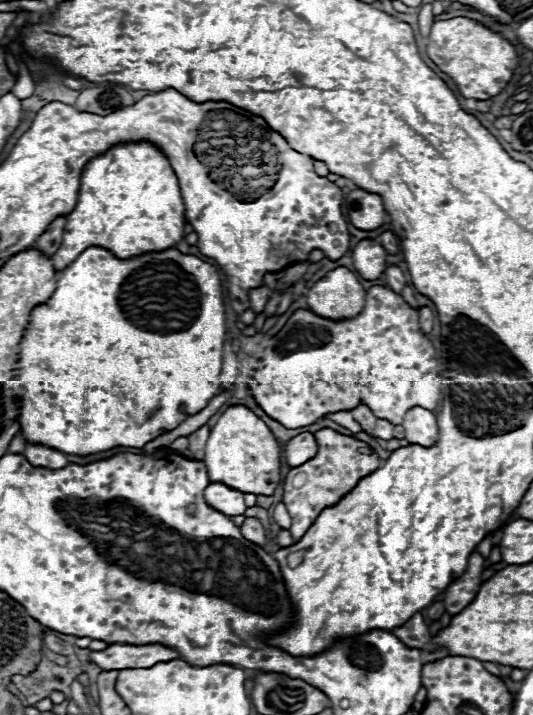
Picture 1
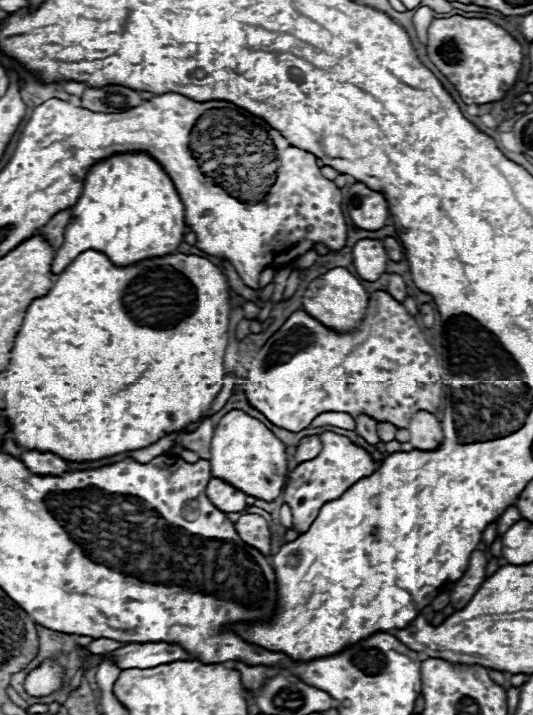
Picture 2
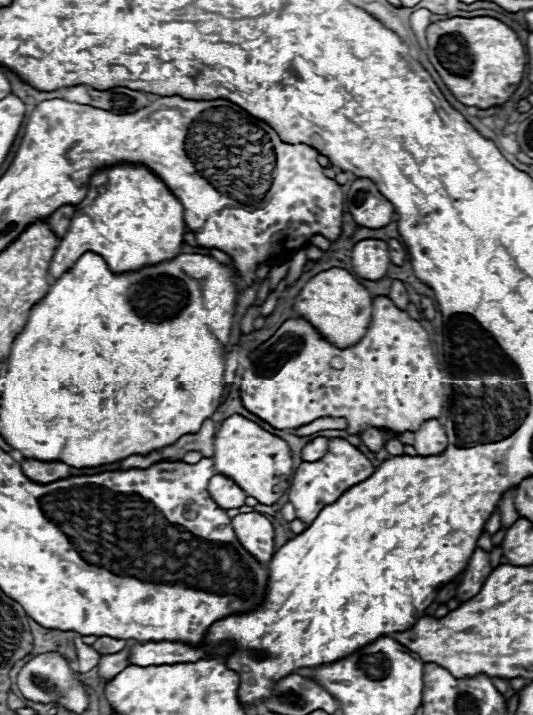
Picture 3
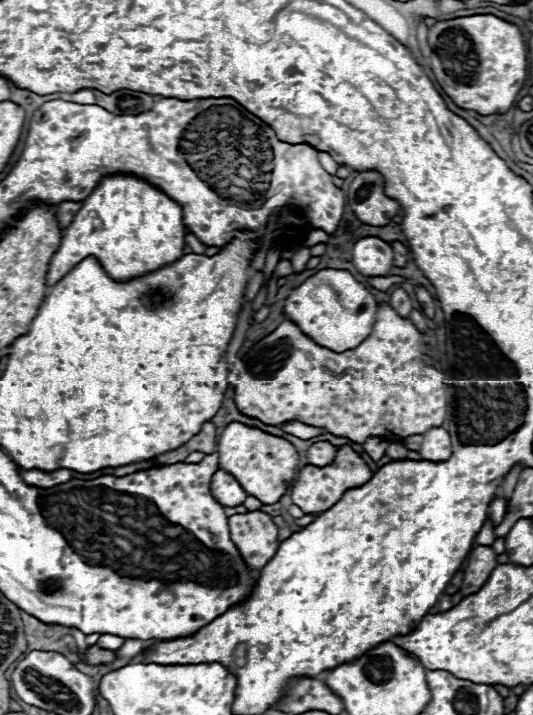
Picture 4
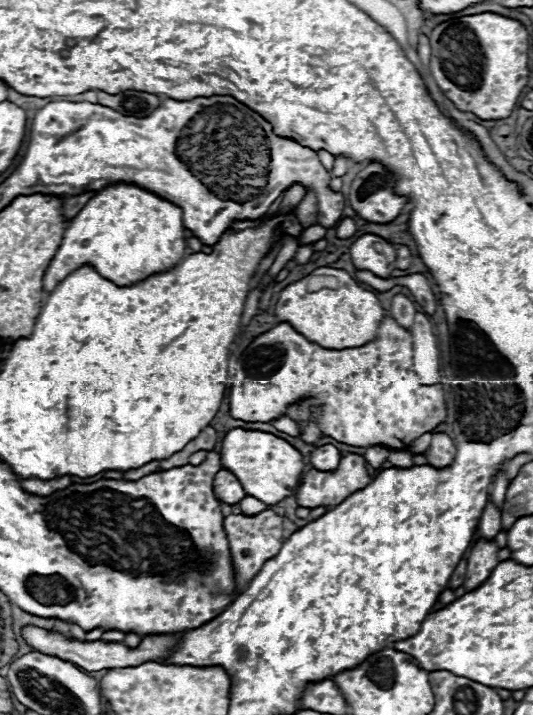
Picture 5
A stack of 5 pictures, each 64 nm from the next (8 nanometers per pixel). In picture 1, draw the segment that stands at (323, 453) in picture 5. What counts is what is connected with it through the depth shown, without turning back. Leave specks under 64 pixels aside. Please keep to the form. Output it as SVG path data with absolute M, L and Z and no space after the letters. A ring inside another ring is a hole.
M302 432L298 436L294 436L286 446L284 446L284 460L290 468L296 468L304 462L308 462L310 458L314 458L318 452L318 442L314 438L314 434L310 432Z

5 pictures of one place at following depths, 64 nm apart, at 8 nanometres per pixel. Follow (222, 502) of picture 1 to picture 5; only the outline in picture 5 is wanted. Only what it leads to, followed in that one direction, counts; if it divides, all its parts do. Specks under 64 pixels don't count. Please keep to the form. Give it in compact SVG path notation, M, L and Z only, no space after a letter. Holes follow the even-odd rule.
M220 470L214 476L214 494L218 496L220 502L226 502L226 504L238 504L246 496L236 476L228 470Z

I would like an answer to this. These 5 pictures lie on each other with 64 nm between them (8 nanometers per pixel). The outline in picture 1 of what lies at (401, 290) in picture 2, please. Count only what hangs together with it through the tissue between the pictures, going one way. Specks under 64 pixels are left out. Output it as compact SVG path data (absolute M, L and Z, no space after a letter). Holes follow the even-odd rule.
M390 264L390 266L384 270L384 274L386 274L388 286L390 286L394 292L400 292L400 290L406 286L406 278L404 278L404 274L402 274L402 270L400 270L398 266Z

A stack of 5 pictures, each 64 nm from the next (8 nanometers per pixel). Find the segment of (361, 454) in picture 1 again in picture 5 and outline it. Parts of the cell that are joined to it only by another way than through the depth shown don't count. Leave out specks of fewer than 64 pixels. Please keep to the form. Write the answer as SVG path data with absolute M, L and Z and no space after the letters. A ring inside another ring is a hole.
M342 454L334 472L308 470L296 488L296 502L304 508L338 506L348 494L364 488L370 482L366 460L358 454Z

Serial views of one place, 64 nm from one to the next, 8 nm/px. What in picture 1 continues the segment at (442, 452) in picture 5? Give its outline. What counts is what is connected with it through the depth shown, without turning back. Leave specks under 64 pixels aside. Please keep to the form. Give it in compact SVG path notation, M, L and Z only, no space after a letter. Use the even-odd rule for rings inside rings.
M410 408L404 420L404 436L410 444L432 446L438 440L438 422L436 416L426 408Z

